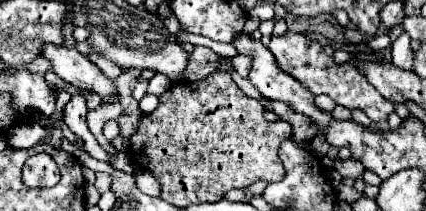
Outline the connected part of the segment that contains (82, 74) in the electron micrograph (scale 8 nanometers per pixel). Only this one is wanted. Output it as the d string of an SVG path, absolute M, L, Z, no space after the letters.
M45 44L41 48L41 58L51 62L51 68L59 78L75 84L77 88L93 90L103 100L107 100L111 94L117 94L115 84L107 80L101 74L101 70L93 62L89 62L87 56L79 54L75 48L67 48L63 44L61 46Z

